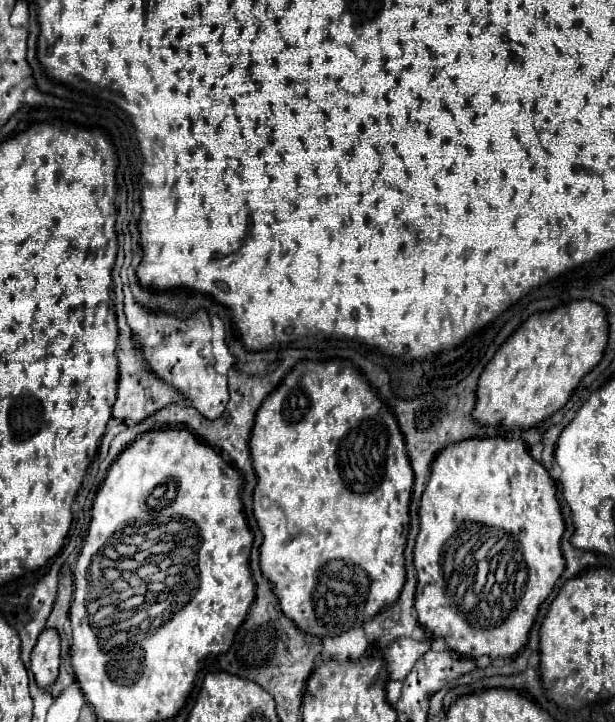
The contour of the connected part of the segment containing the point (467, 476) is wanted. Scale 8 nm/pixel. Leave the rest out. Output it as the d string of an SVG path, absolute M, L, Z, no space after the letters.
M477 437L467 439L461 443L451 443L433 459L431 477L423 491L421 505L419 505L419 535L413 549L413 565L417 571L417 597L415 597L415 609L421 625L431 631L435 637L443 637L449 649L461 655L469 655L473 659L481 655L489 657L509 657L513 653L519 653L523 645L527 643L529 629L537 617L539 605L545 601L545 597L551 593L555 581L561 577L565 569L565 559L561 553L561 535L565 531L565 521L561 515L561 507L557 503L557 489L555 481L549 477L547 469L535 461L529 453L529 447L521 439L505 439L505 437Z

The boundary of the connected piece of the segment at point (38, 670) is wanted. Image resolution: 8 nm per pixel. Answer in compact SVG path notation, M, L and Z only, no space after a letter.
M45 629L39 635L37 645L33 647L31 653L31 671L35 675L37 685L49 687L51 683L55 683L59 675L59 653L61 653L61 637L57 629Z

